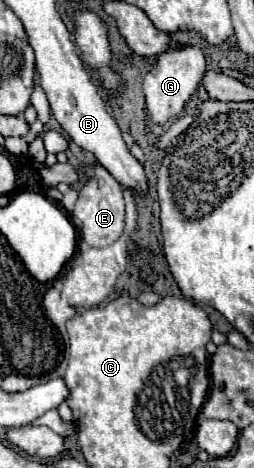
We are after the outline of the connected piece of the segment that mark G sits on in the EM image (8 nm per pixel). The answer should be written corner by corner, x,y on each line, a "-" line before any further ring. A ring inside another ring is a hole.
185,44
181,48
169,48
167,52
159,54
157,64
143,78
143,92
147,98
149,118
159,126
165,126
167,122
175,120
181,114
181,110
185,108
187,100
195,94
203,72
205,72
205,54
197,44

